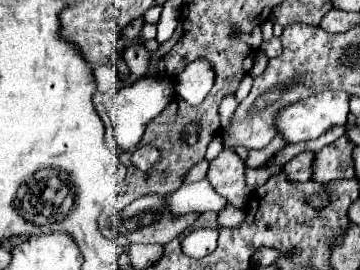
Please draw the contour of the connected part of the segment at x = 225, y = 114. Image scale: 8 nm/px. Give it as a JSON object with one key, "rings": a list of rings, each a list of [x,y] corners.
{"rings":[[[229,94],[222,100],[219,109],[222,109],[221,127],[227,128],[233,112],[236,110],[238,102],[235,99],[235,94]]]}

